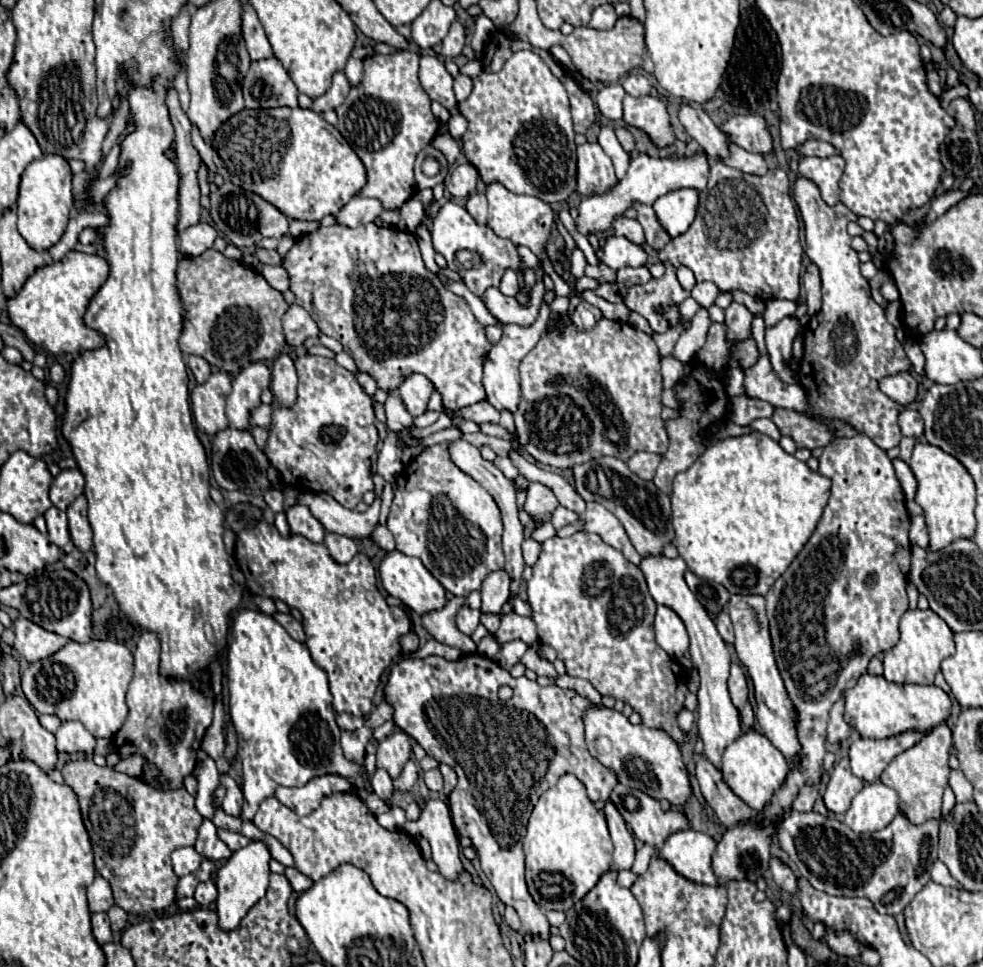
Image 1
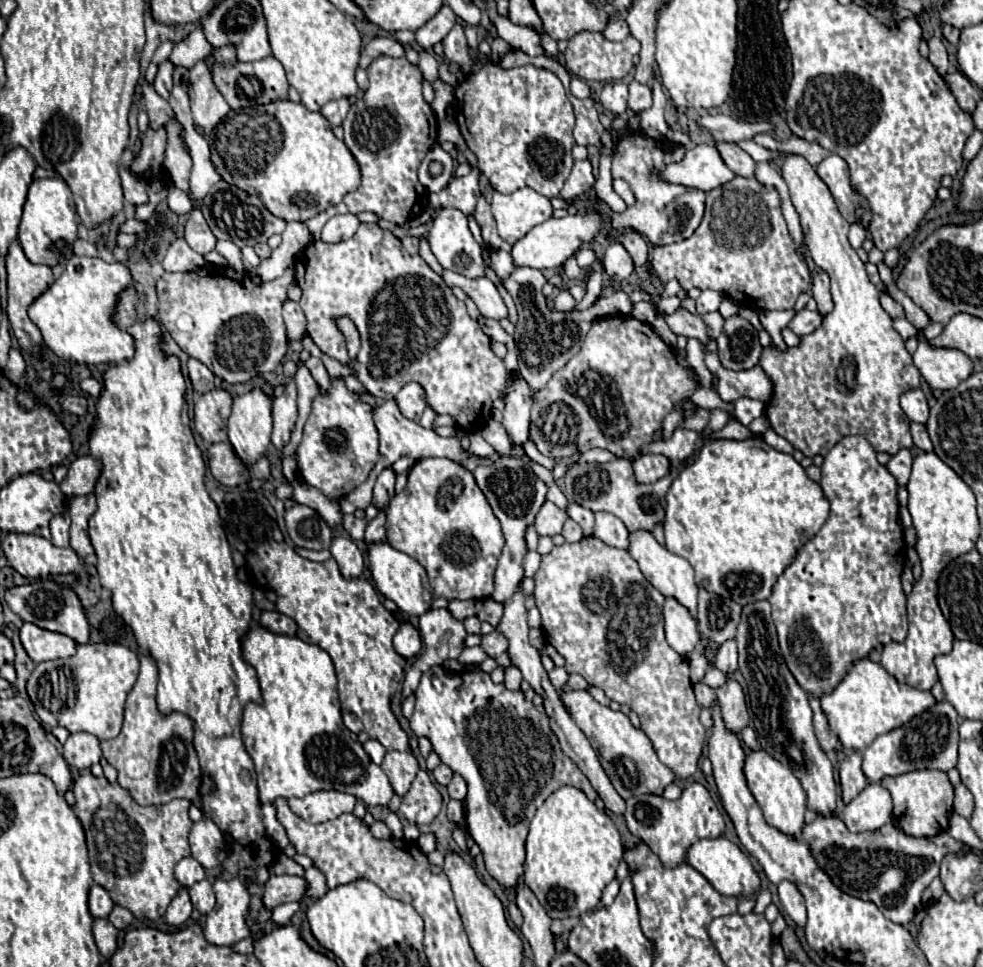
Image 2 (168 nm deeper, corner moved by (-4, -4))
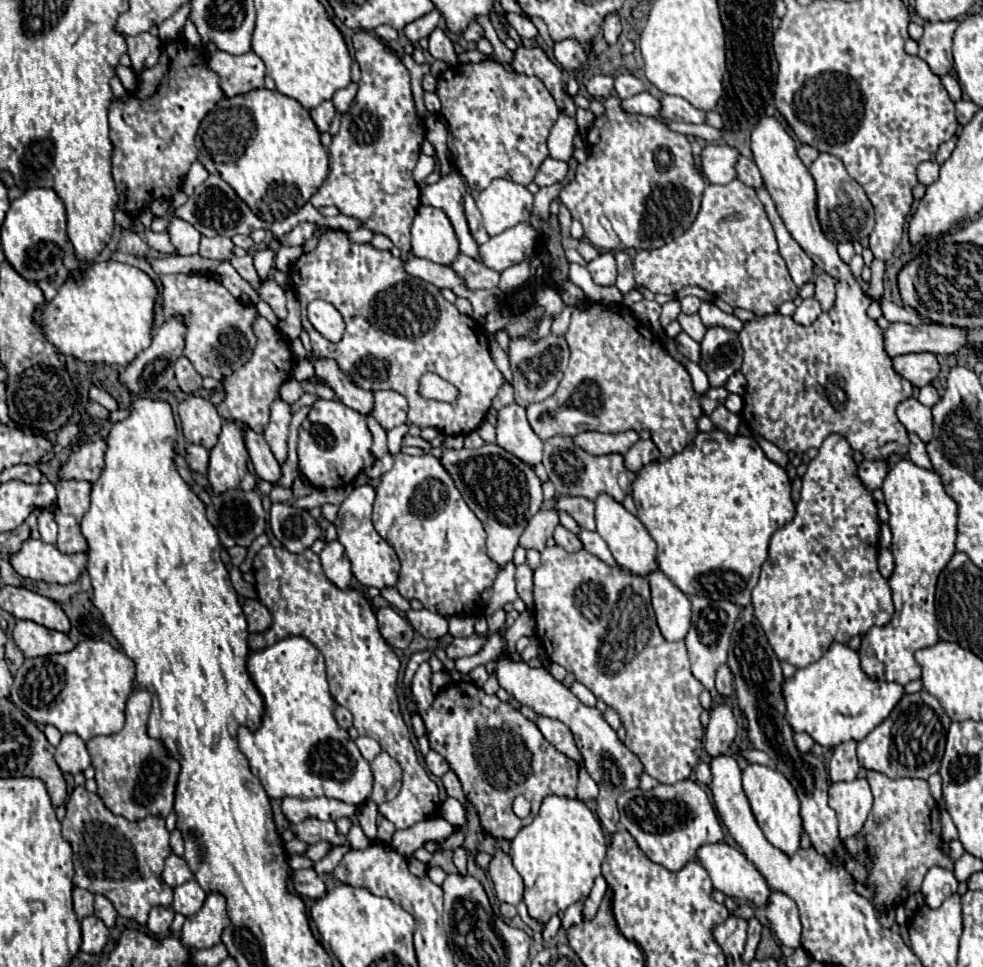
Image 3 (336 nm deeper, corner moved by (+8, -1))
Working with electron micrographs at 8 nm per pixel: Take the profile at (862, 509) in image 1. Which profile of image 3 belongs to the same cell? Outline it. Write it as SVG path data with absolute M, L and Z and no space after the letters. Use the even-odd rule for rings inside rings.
M829 434L803 476L797 516L771 536L769 558L753 588L755 616L761 622L771 648L781 662L789 662L795 668L817 662L831 644L847 644L853 636L863 636L873 626L885 626L893 618L891 588L877 568L881 534L877 506L867 486L855 478L855 470L857 464L849 442L841 434Z

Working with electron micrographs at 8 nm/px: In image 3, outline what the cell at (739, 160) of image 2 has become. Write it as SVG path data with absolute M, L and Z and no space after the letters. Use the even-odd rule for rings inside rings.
M739 156L739 162L735 164L735 170L737 170L737 178L741 182L745 182L747 186L751 188L759 188L763 184L763 178L759 174L759 168L755 166L755 162L751 158L745 158L745 156Z

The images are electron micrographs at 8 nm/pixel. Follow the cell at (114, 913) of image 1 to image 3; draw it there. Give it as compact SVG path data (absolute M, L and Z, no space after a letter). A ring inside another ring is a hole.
M95 894L95 916L101 918L105 922L105 926L115 926L115 920L117 920L117 910L113 908L113 904L101 896L101 894Z

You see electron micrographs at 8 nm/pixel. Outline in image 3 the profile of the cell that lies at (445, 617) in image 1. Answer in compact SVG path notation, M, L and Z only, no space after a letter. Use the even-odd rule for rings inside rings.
M409 610L407 612L409 624L427 640L439 640L447 634L447 620L431 610Z

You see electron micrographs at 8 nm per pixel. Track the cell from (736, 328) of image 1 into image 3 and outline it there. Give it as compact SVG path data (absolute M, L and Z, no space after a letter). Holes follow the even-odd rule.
M711 326L701 342L701 368L705 370L705 374L709 376L709 384L711 386L723 386L725 380L737 372L741 368L743 362L743 348L739 346L739 334L735 330L727 330L723 326Z

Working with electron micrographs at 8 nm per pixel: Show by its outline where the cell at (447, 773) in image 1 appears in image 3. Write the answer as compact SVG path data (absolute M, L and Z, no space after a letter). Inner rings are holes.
M447 772L447 774L443 774L443 786L445 786L445 790L447 790L447 794L451 796L451 798L457 798L459 802L465 806L466 804L466 797L465 794L463 794L463 789L461 782L459 782L459 778L455 776L455 772Z

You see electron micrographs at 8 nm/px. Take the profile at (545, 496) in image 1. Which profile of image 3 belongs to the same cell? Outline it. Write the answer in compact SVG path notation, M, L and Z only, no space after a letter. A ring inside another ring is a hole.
M553 508L539 510L531 518L531 522L527 524L525 532L521 534L519 544L523 548L535 548L535 550L541 552L545 548L545 540L553 536L553 530L555 530L557 524L559 524L559 518L557 518L557 512Z

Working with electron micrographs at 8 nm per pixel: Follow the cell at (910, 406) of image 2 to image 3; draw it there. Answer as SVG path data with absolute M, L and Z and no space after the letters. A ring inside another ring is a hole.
M907 398L899 402L897 418L909 432L915 432L923 442L931 440L931 408L923 406L919 400Z

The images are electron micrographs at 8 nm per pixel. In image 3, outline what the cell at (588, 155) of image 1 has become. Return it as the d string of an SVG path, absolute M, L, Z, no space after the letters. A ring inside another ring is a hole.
M547 158L541 164L541 168L539 168L537 176L535 176L535 184L539 184L539 186L551 186L555 182L563 182L565 176L567 176L567 170L569 170L567 162Z

